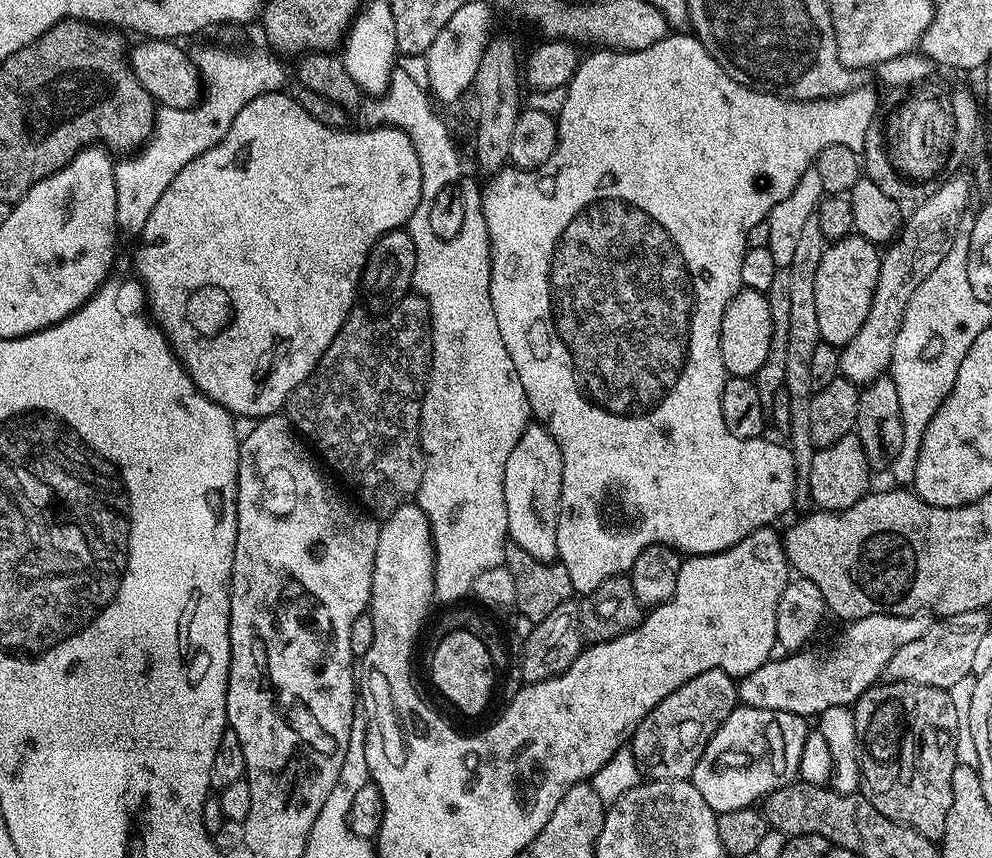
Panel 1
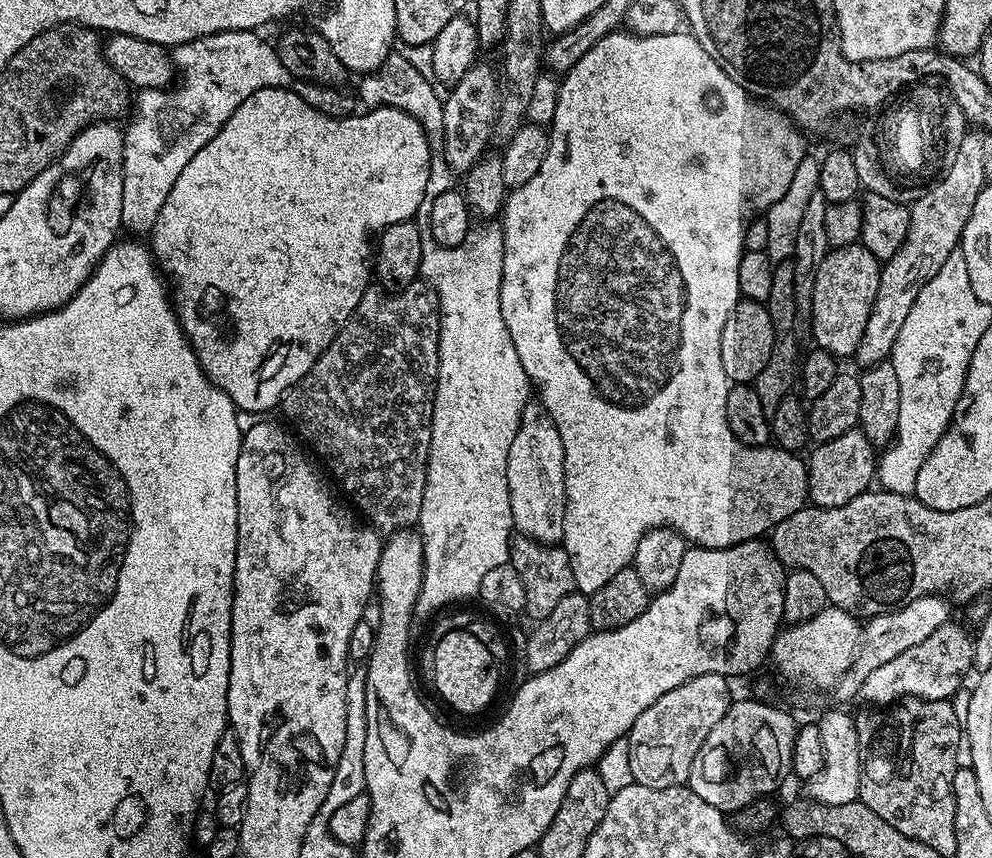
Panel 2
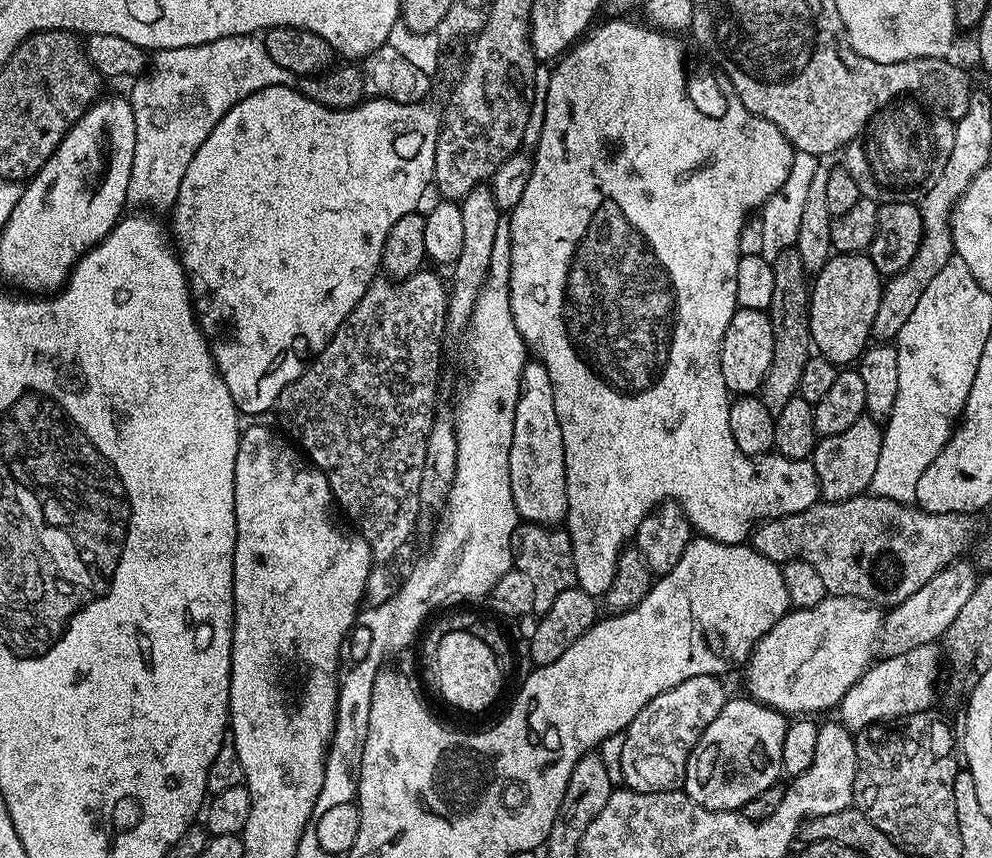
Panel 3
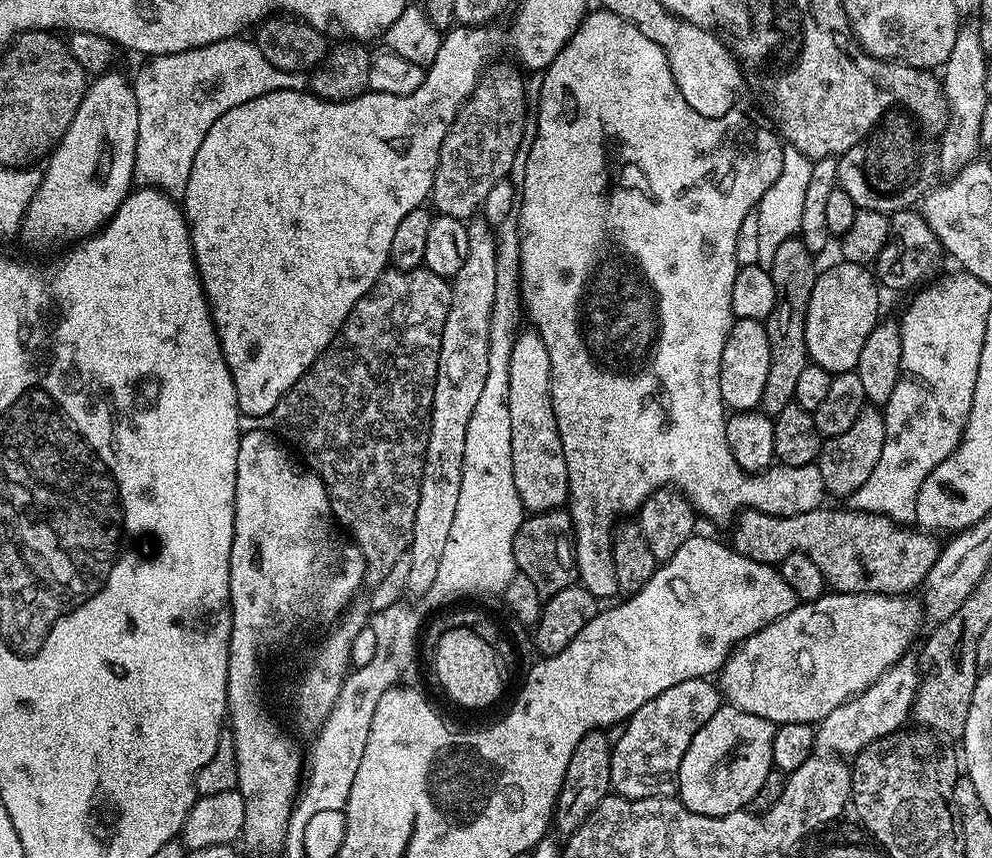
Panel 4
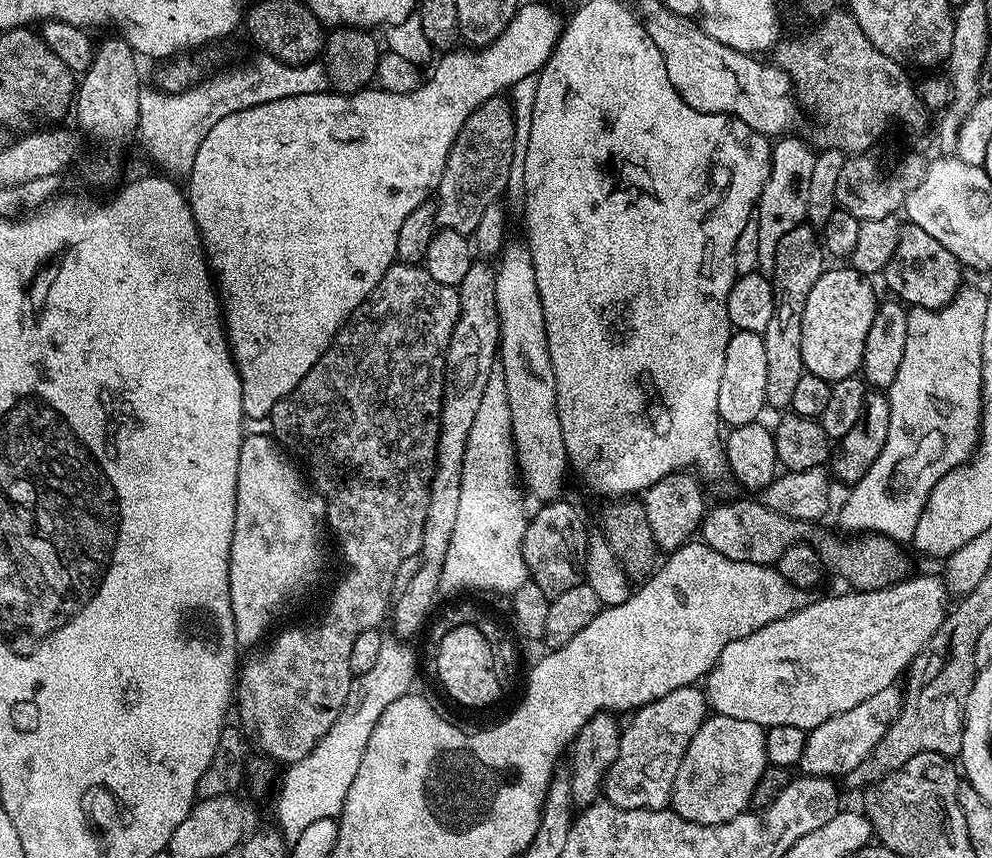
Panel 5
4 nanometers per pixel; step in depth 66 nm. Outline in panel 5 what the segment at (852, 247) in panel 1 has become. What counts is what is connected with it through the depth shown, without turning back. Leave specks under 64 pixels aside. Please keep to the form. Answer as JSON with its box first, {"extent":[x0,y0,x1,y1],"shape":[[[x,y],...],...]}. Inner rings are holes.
{"extent":[802,266,878,382],"shape":[[[850,266],[829,267],[814,282],[810,298],[806,298],[806,311],[802,313],[802,362],[806,372],[829,382],[860,372],[866,334],[870,334],[870,322],[874,322],[878,303],[872,284],[869,277]]]}

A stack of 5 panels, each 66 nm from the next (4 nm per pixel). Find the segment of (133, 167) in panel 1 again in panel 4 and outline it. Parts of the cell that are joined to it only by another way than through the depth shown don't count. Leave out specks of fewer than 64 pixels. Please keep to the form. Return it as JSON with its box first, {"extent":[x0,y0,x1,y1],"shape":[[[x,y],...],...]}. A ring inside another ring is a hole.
{"extent":[132,37,306,202],"shape":[[[232,37],[188,51],[153,56],[134,76],[132,89],[138,98],[137,181],[165,192],[177,202],[183,201],[194,154],[198,154],[206,130],[226,110],[234,110],[234,106],[242,106],[242,102],[250,102],[267,92],[305,91],[306,80],[301,73],[270,66],[256,44],[244,39]]]}

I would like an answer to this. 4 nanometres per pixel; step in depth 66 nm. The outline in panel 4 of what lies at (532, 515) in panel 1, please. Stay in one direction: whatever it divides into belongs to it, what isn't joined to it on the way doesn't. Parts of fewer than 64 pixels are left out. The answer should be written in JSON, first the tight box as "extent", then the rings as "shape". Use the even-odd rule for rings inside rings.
{"extent":[510,330,568,514],"shape":[[[535,330],[527,331],[517,331],[516,341],[510,350],[510,454],[514,462],[514,486],[518,486],[518,498],[529,513],[535,514],[555,512],[567,505],[568,475],[552,405],[550,354],[546,354],[546,342],[542,342],[540,335]]]}

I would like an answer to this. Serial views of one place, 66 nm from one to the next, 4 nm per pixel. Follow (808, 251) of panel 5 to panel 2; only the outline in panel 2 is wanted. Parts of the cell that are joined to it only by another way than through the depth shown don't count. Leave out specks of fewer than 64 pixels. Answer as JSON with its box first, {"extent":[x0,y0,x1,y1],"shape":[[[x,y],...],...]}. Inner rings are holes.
{"extent":[754,260,802,418],"shape":[[[791,260],[779,261],[773,267],[772,281],[770,282],[770,298],[766,302],[770,322],[774,322],[774,350],[770,354],[770,362],[762,366],[762,374],[754,382],[758,399],[762,401],[762,410],[770,418],[774,410],[778,410],[778,402],[786,398],[797,387],[798,365],[802,360],[802,347],[796,337],[796,287],[794,286],[794,266]]]}

